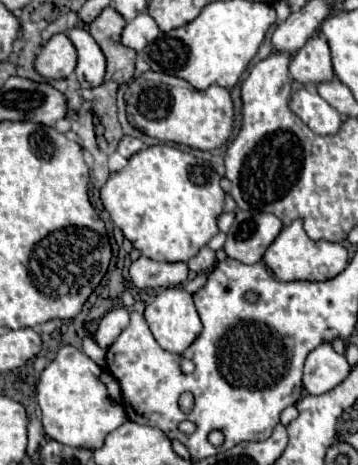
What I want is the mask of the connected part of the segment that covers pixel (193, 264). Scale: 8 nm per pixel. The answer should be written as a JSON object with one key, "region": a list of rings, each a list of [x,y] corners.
{"region":[[[203,246],[203,248],[197,252],[197,256],[189,260],[189,270],[191,270],[191,272],[197,272],[197,274],[199,274],[199,272],[209,272],[209,270],[213,268],[213,264],[215,264],[215,252],[213,252],[211,248]]]}

